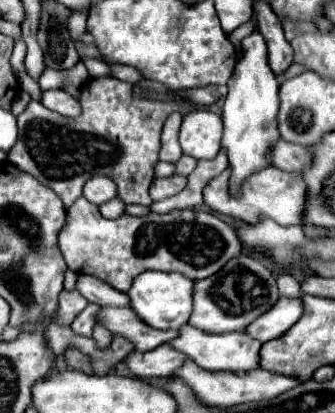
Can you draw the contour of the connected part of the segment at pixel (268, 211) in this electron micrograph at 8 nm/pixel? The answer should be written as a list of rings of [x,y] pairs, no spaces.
[[[229,167],[215,179],[209,181],[209,185],[203,189],[205,203],[223,215],[229,215],[233,219],[245,221],[245,223],[257,223],[257,219],[271,217],[279,225],[301,225],[303,223],[303,213],[305,213],[305,201],[307,201],[307,185],[297,173],[285,173],[277,167],[267,167],[255,175],[251,175],[243,183],[243,195],[233,197],[227,191],[227,181],[229,181]]]

